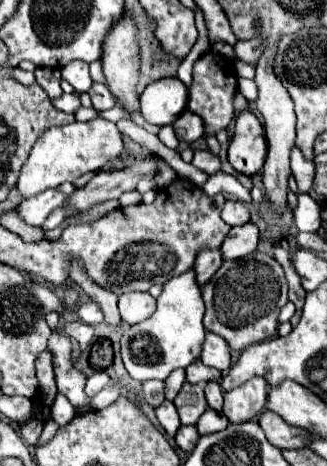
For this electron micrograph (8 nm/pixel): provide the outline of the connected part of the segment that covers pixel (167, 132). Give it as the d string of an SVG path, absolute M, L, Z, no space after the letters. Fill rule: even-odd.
M171 125L161 127L161 129L159 129L159 133L157 133L157 137L161 139L161 143L163 143L163 145L167 145L167 147L171 147L171 149L177 149L177 145L179 145L179 141L177 141L177 137L175 137L175 133L173 133L173 127L171 127Z

